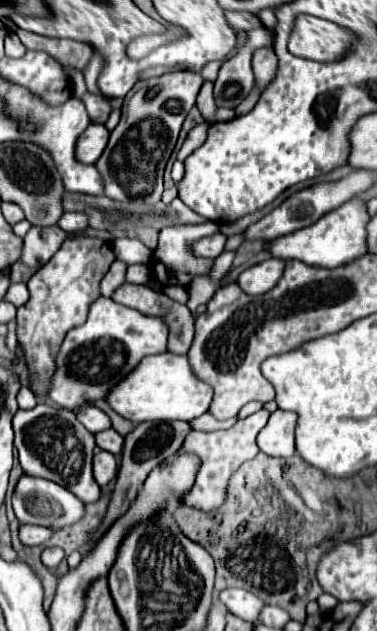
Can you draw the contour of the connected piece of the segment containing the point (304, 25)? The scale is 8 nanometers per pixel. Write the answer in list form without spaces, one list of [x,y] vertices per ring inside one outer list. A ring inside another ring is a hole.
[[[298,16],[288,38],[288,50],[300,58],[336,62],[350,50],[354,40],[356,34],[350,28],[316,16]]]

